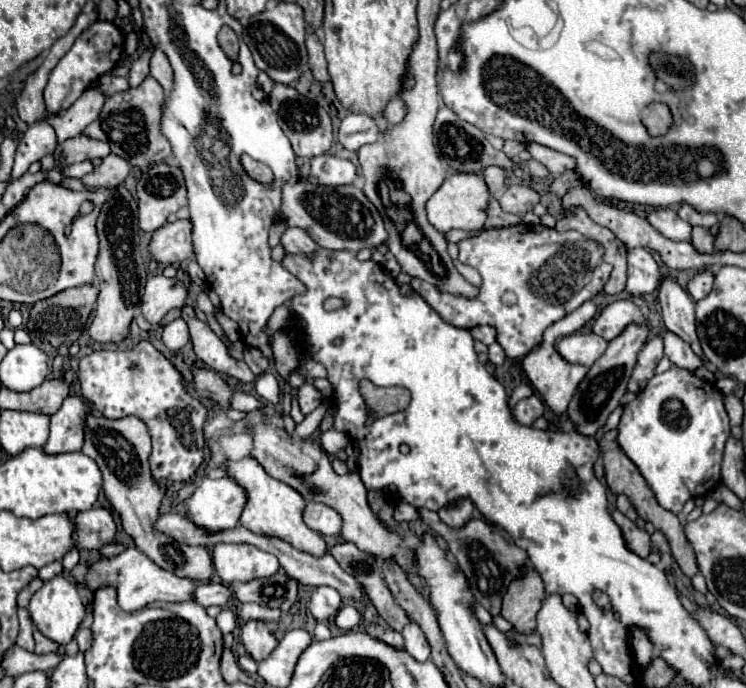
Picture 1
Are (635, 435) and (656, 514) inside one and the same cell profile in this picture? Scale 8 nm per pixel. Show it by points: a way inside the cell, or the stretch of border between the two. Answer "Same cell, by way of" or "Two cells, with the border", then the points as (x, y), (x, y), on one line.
Two cells, with the border (617, 441), (620, 449), (636, 465), (646, 483), (652, 488), (658, 503), (664, 509), (668, 509), (668, 511), (676, 514)

